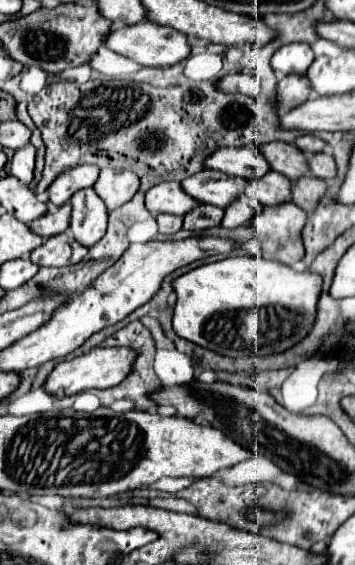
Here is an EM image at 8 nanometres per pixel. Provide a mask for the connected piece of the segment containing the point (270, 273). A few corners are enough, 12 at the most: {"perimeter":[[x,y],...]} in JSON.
{"perimeter":[[228,257],[174,279],[174,331],[224,357],[308,337],[322,277]]}

